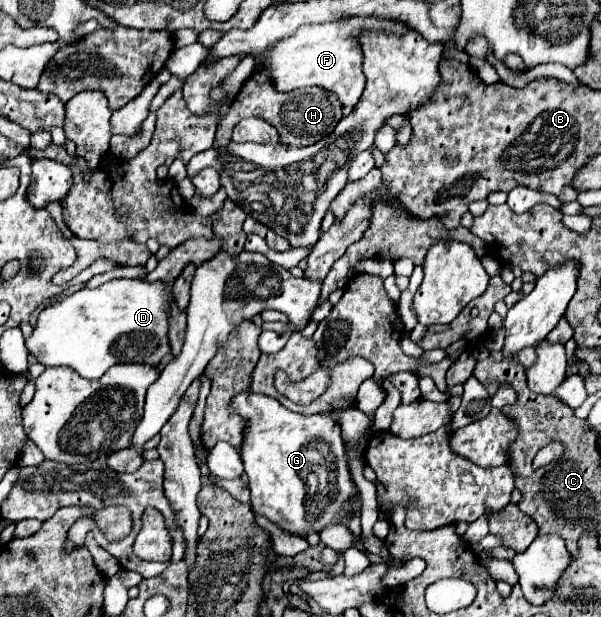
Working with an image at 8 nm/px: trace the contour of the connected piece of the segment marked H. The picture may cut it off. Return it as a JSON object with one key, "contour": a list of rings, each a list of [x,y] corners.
{"contour":[[[253,73],[245,81],[245,85],[237,93],[237,97],[233,99],[223,121],[219,121],[213,147],[229,145],[233,127],[241,119],[247,119],[247,117],[259,117],[259,119],[271,123],[277,129],[281,143],[295,145],[295,147],[307,147],[307,145],[313,145],[313,143],[321,141],[323,137],[327,137],[335,129],[335,125],[343,119],[343,113],[341,113],[341,103],[337,101],[337,97],[333,97],[333,93],[329,93],[325,89],[309,87],[309,89],[297,89],[293,93],[273,93],[273,85],[269,85],[269,81],[265,81],[265,77],[261,77],[261,73]]]}

